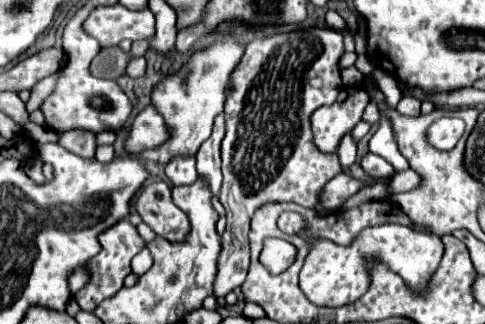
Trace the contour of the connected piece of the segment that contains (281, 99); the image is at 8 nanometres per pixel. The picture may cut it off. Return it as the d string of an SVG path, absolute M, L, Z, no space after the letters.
M298 27L286 33L274 33L254 39L244 53L240 69L234 73L234 91L224 105L226 137L222 141L222 175L220 203L226 209L226 231L222 233L222 249L218 255L218 273L214 281L214 297L226 297L240 287L248 273L250 249L248 231L250 219L262 205L268 203L298 203L308 209L316 209L322 201L324 185L336 177L342 167L338 153L322 153L310 139L310 113L314 107L332 105L340 93L340 69L338 61L344 53L342 33L330 27Z

